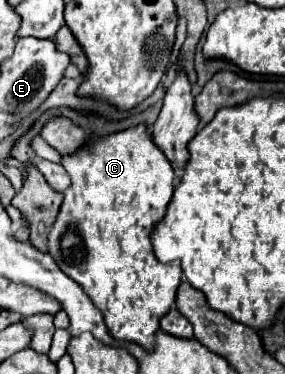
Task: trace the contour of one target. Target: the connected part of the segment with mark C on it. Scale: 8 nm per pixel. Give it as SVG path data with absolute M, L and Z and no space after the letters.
M145 123L87 141L75 153L63 155L61 165L71 177L71 187L65 191L59 215L49 229L47 251L61 271L83 287L93 305L103 313L105 325L115 339L135 341L141 347L151 349L153 335L159 329L159 319L171 309L171 305L175 305L175 293L181 283L179 261L161 263L155 257L149 239L151 227L163 217L173 195L173 167L165 153L155 145Z

